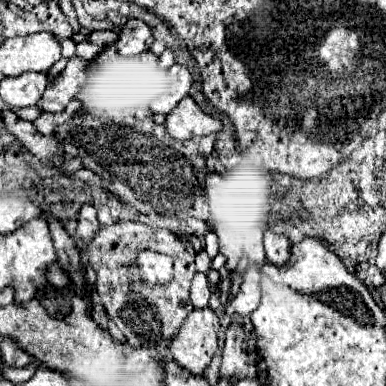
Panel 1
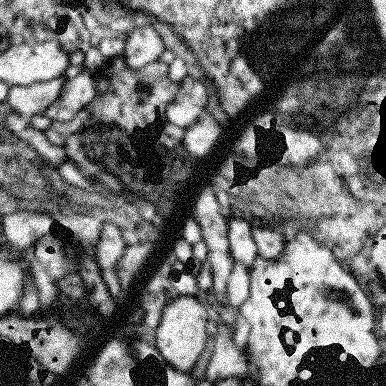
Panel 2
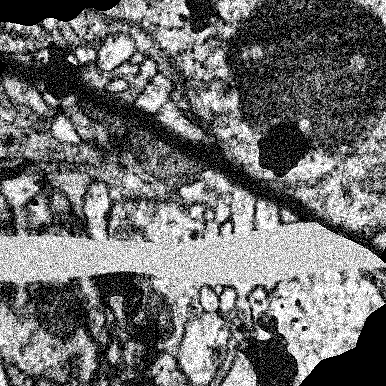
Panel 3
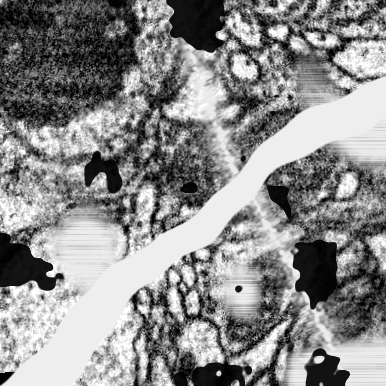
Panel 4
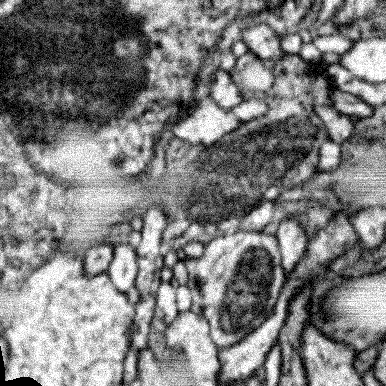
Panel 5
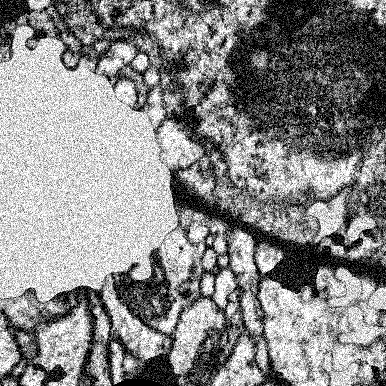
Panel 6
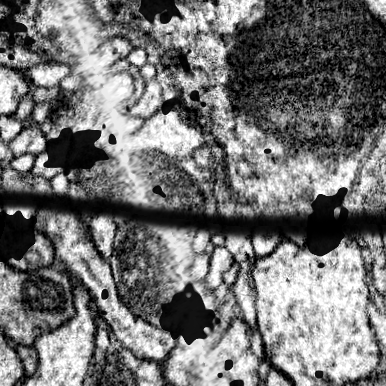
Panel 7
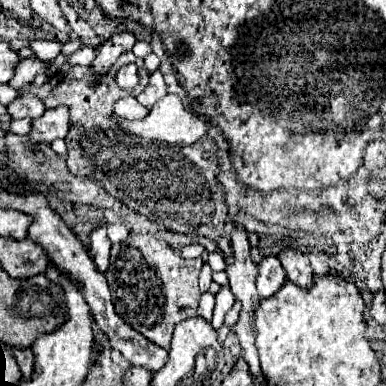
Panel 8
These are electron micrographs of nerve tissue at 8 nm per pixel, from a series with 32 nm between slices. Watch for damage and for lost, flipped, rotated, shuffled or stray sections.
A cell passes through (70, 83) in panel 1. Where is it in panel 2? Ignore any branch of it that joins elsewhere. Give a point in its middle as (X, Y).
(80, 92)

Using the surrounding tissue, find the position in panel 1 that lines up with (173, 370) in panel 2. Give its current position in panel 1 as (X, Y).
(185, 379)

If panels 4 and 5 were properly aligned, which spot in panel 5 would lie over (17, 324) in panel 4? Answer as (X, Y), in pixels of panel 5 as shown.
(34, 350)

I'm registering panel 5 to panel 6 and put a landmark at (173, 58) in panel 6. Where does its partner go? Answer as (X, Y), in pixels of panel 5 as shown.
(208, 46)

